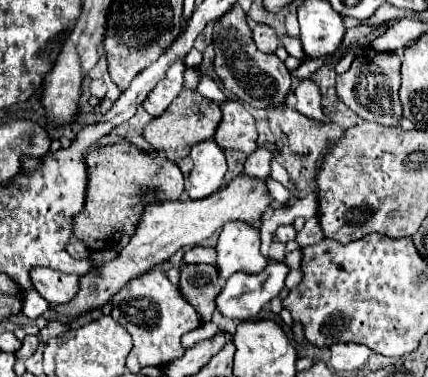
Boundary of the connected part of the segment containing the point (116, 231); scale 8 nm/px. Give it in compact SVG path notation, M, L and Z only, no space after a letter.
M131 142L91 150L85 156L85 164L89 174L87 198L83 212L73 218L73 234L77 240L85 242L89 250L113 248L123 234L133 234L137 224L135 214L143 208L139 200L143 192L153 190L159 200L177 200L185 188L183 174L175 162L161 156L151 156Z

